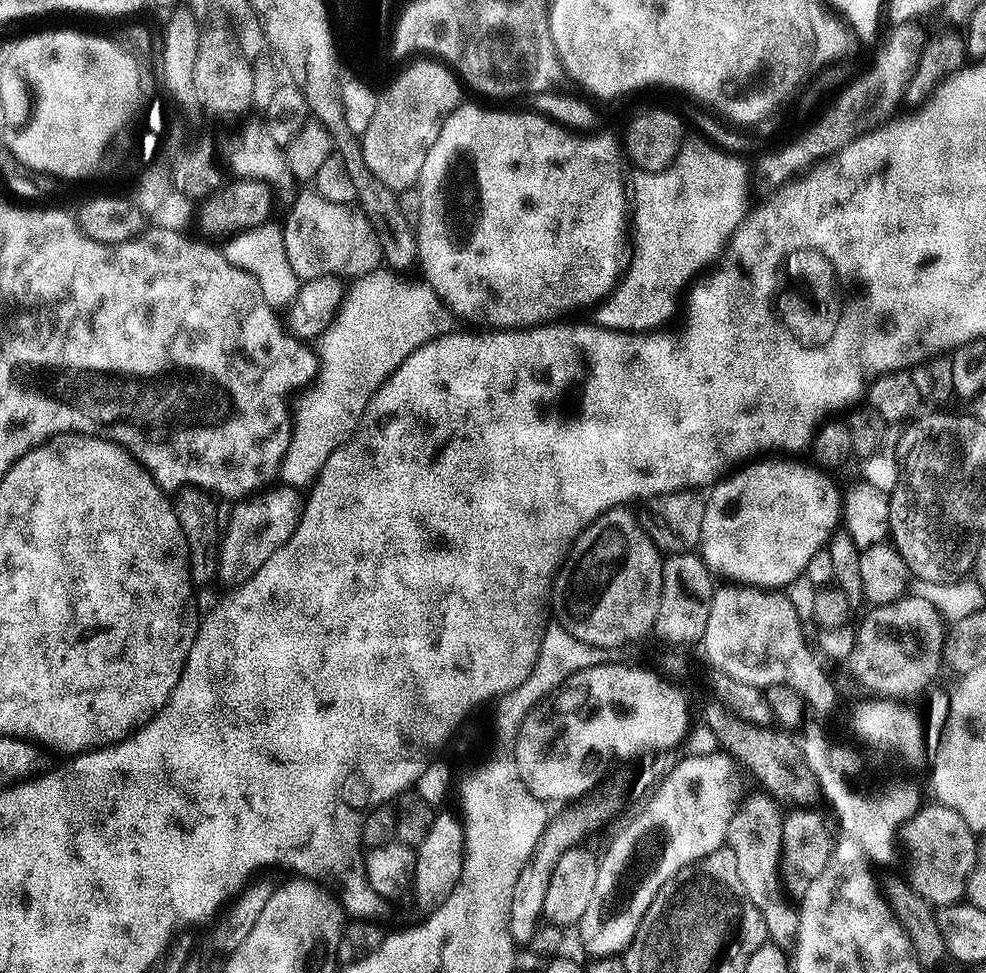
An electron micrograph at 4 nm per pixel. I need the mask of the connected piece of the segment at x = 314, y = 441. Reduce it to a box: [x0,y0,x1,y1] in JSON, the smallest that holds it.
[278,266,453,485]

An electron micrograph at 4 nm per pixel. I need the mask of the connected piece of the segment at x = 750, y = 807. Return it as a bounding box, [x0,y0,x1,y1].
[726,790,800,946]

